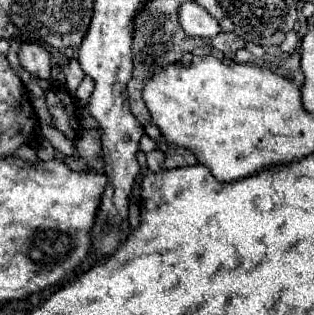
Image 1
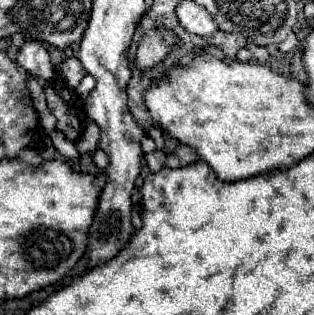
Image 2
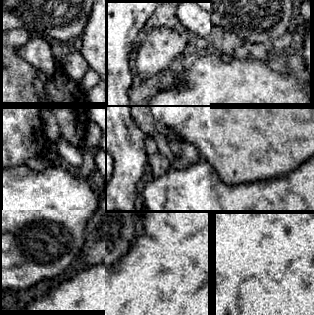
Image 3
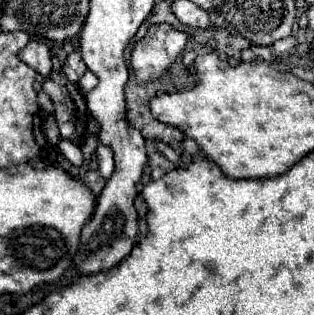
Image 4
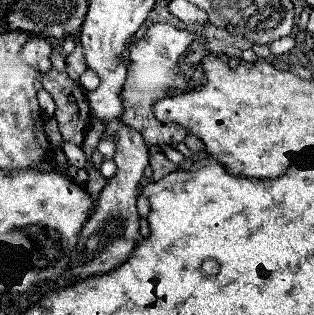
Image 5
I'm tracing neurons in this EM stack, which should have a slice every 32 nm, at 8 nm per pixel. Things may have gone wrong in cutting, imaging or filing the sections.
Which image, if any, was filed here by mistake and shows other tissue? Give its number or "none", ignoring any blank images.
none

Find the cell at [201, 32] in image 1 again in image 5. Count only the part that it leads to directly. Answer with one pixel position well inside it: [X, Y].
[179, 6]

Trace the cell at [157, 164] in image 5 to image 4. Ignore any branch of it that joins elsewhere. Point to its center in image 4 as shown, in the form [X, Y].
[161, 165]

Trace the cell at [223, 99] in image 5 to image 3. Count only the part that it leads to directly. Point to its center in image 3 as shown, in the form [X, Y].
[251, 126]

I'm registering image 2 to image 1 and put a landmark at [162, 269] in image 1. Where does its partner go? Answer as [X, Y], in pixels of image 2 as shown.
[162, 269]

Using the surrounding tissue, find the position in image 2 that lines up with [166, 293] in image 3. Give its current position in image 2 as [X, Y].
[167, 290]

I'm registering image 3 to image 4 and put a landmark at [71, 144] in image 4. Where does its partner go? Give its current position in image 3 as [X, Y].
[73, 148]

